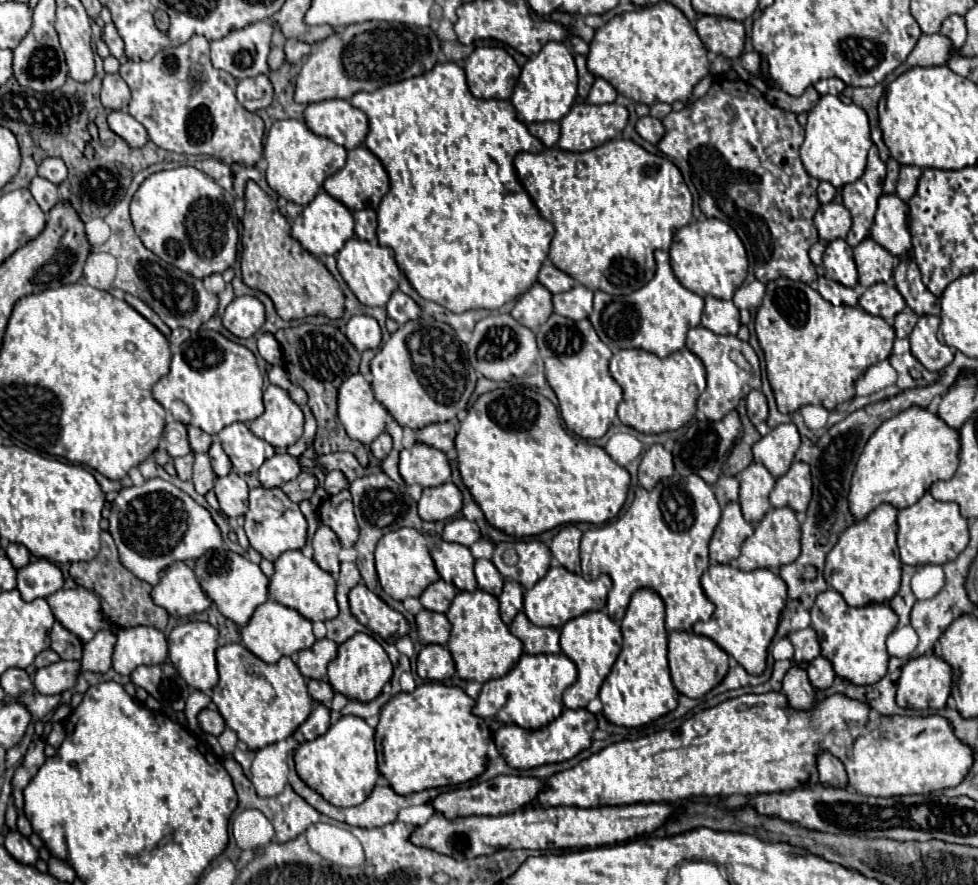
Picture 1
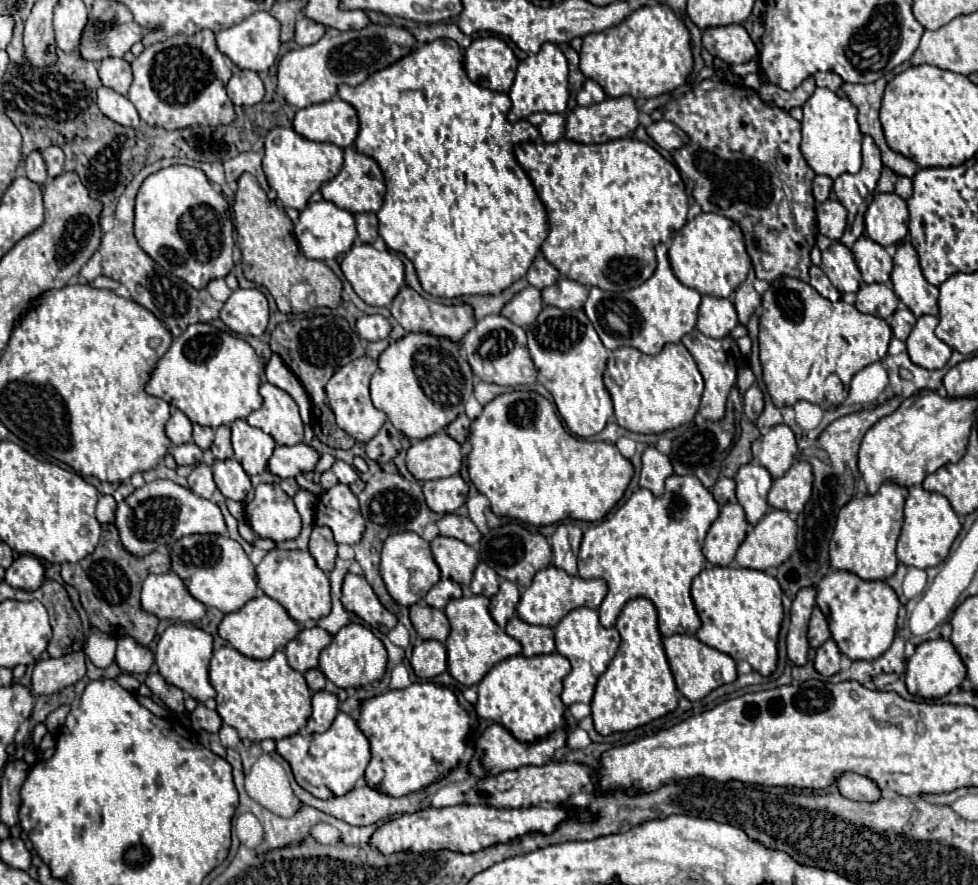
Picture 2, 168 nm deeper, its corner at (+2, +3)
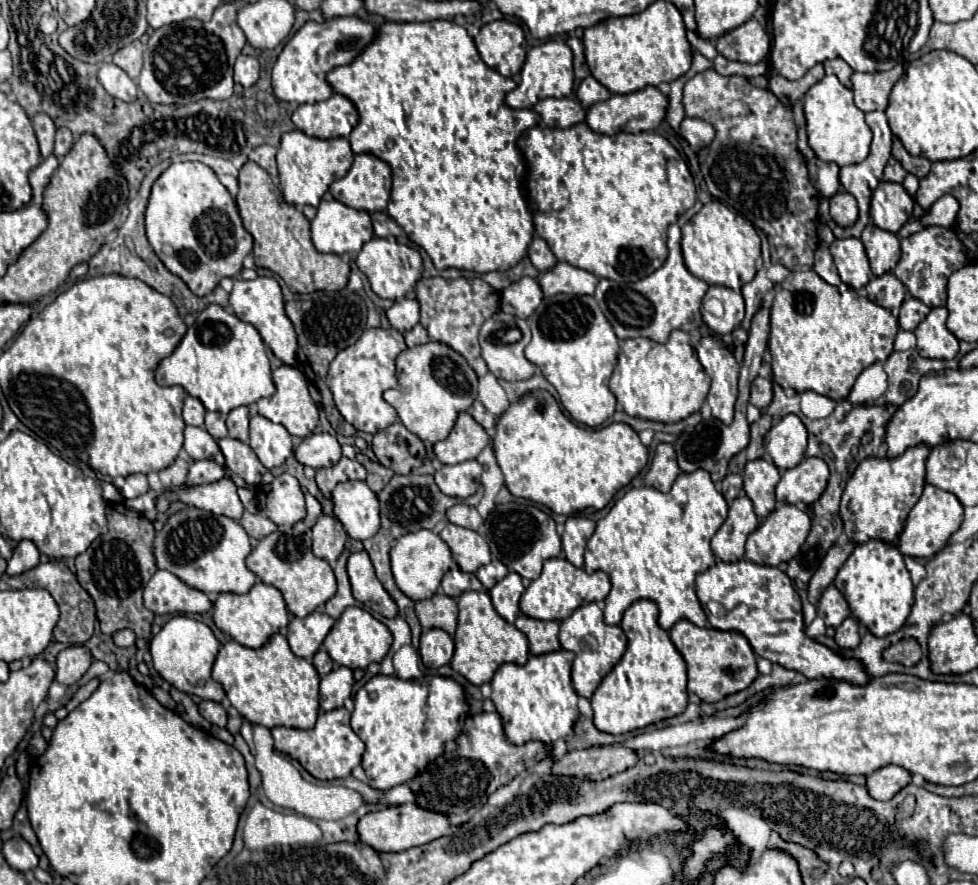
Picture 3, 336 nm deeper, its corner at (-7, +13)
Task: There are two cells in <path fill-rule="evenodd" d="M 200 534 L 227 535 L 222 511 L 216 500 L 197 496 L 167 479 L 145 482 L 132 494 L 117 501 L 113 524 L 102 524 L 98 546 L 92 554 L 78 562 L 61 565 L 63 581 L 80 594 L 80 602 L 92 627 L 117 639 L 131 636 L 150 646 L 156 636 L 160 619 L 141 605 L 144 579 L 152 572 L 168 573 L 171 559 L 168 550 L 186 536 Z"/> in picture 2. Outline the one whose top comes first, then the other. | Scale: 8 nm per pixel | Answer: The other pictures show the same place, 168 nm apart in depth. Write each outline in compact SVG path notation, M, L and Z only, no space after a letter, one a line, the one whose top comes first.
M167 479L145 482L141 488L135 488L128 497L117 501L114 524L124 551L136 559L143 559L156 550L170 550L175 542L186 536L227 535L224 517L216 500L197 496L189 488Z
M102 524L98 546L92 554L78 562L66 562L61 565L63 581L74 587L80 594L80 602L88 614L92 627L117 639L131 636L144 646L150 646L156 636L160 619L141 605L141 589L144 579L152 572L168 573L171 559L168 550L156 550L143 559L136 559L120 543L115 524Z

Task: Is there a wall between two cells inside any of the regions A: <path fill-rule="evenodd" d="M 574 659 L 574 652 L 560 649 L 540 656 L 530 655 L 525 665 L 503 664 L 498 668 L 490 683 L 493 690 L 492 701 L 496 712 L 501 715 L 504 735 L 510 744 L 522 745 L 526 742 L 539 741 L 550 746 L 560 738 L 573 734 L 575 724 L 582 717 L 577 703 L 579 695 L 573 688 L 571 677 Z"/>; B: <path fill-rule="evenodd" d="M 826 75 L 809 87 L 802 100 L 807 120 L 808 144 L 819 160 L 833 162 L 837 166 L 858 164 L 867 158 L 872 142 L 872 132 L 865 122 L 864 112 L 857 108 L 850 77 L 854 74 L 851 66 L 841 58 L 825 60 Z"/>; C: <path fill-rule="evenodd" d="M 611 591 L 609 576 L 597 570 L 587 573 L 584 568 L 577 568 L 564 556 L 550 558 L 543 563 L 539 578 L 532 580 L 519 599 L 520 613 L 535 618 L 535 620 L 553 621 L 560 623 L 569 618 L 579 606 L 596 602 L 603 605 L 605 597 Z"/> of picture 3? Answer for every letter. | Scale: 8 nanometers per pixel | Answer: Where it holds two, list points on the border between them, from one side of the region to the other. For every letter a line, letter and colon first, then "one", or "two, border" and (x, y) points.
A: one
B: two, border (826, 75), (833, 74), (845, 86), (850, 88)
C: one

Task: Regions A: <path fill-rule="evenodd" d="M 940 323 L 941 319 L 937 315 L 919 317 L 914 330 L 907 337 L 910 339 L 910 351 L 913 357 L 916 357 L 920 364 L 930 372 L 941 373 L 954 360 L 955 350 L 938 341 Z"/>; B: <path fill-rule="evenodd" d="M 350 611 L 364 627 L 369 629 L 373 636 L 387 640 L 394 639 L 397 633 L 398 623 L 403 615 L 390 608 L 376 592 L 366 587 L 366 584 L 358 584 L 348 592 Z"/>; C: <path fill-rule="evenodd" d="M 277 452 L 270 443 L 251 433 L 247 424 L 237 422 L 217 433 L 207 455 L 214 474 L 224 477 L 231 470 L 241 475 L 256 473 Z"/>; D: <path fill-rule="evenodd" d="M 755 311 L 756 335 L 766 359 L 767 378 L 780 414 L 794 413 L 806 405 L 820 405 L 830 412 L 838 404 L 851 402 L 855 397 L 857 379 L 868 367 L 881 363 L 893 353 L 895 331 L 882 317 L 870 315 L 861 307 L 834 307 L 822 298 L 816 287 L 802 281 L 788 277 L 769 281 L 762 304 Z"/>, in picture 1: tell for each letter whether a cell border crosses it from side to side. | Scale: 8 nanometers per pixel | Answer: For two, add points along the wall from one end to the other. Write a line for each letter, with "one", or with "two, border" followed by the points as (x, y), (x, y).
A: one
B: one
C: two, border (216, 437), (229, 458), (233, 469)
D: one

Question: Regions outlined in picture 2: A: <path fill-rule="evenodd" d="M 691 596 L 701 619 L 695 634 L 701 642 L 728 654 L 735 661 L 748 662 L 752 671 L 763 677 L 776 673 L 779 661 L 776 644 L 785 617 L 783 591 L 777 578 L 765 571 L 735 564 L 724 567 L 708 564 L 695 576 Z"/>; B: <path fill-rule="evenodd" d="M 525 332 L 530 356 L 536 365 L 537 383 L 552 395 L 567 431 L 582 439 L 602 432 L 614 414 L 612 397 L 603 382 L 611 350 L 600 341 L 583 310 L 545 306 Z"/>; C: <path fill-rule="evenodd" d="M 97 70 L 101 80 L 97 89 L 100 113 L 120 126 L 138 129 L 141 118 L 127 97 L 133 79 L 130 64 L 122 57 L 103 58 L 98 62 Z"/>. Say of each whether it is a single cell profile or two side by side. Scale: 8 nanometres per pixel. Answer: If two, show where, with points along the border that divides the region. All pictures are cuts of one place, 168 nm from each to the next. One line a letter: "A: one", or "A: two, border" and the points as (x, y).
A: one
B: one
C: two, border (101, 85), (114, 91), (126, 96)

